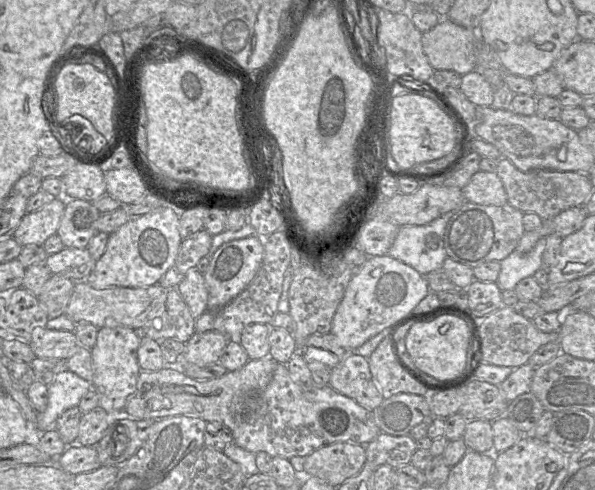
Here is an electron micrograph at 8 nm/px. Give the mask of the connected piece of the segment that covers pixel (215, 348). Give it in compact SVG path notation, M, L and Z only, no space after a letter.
M218 331L195 332L179 355L188 364L199 367L212 365L219 363L228 342L228 337Z

